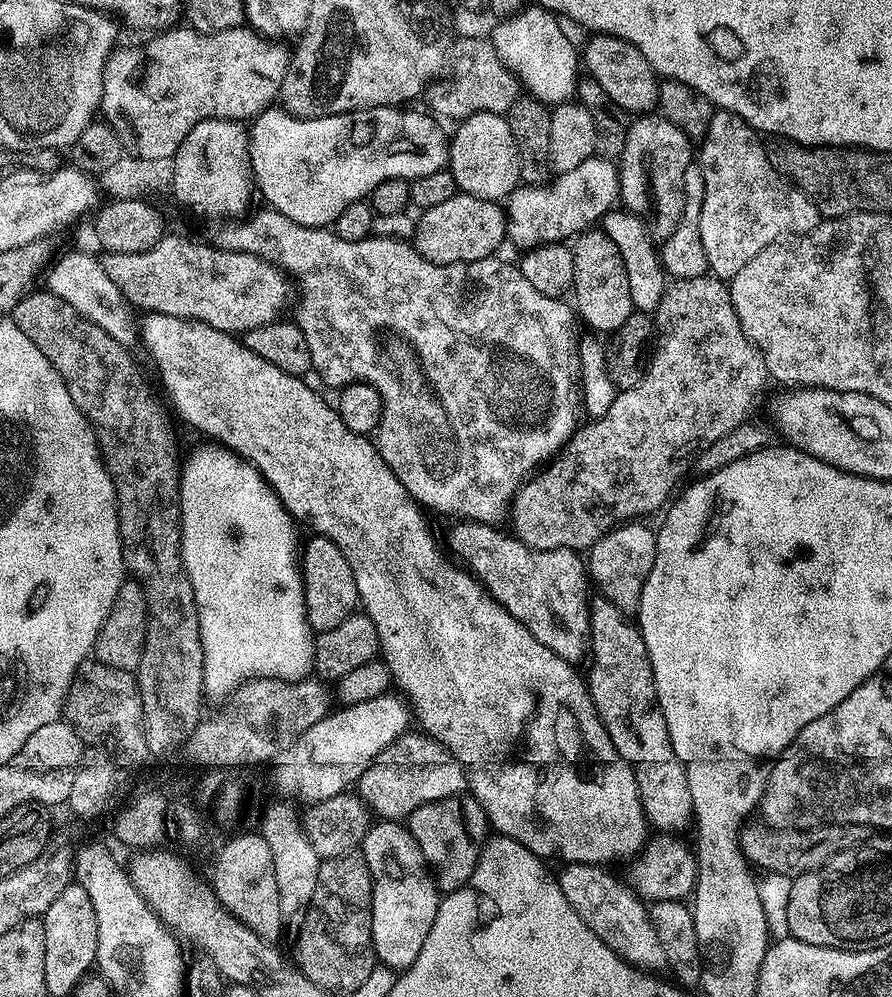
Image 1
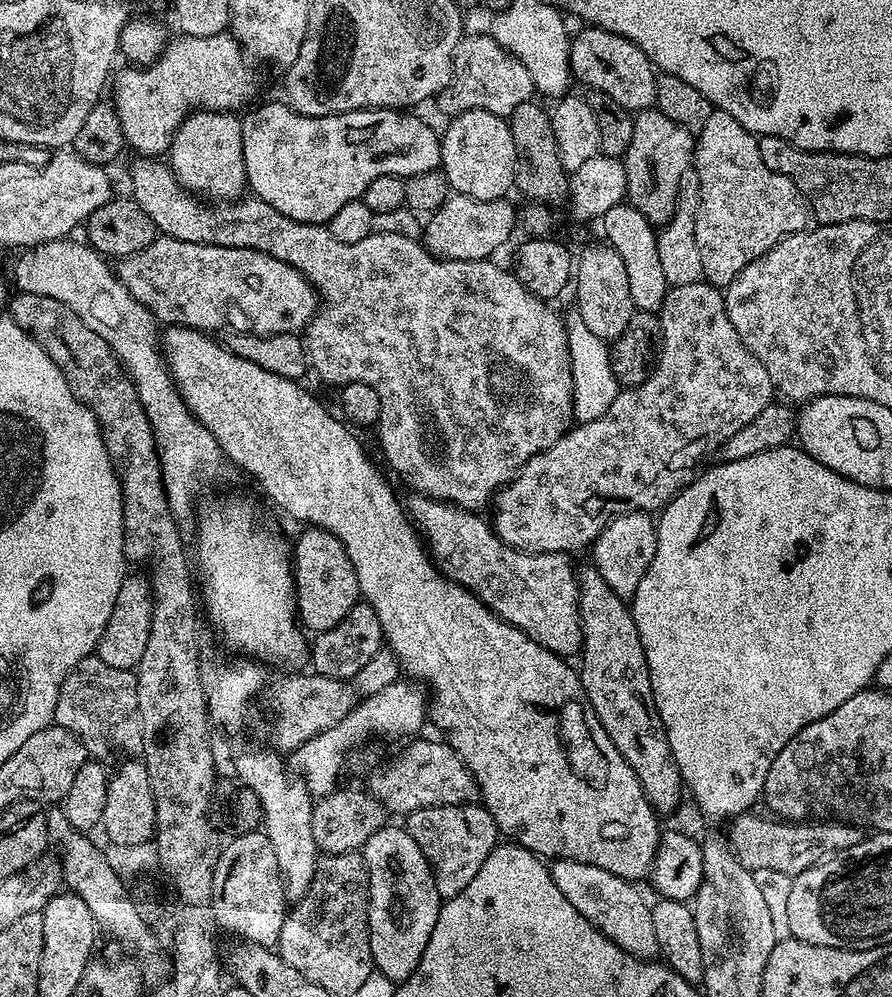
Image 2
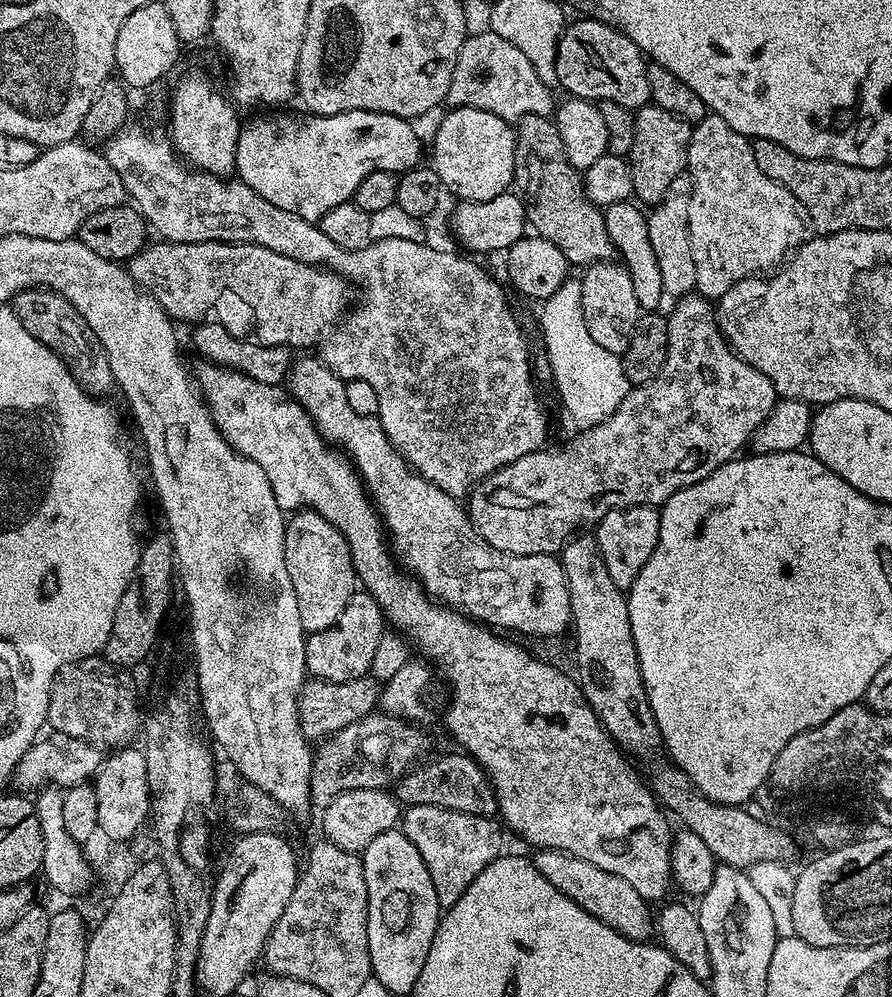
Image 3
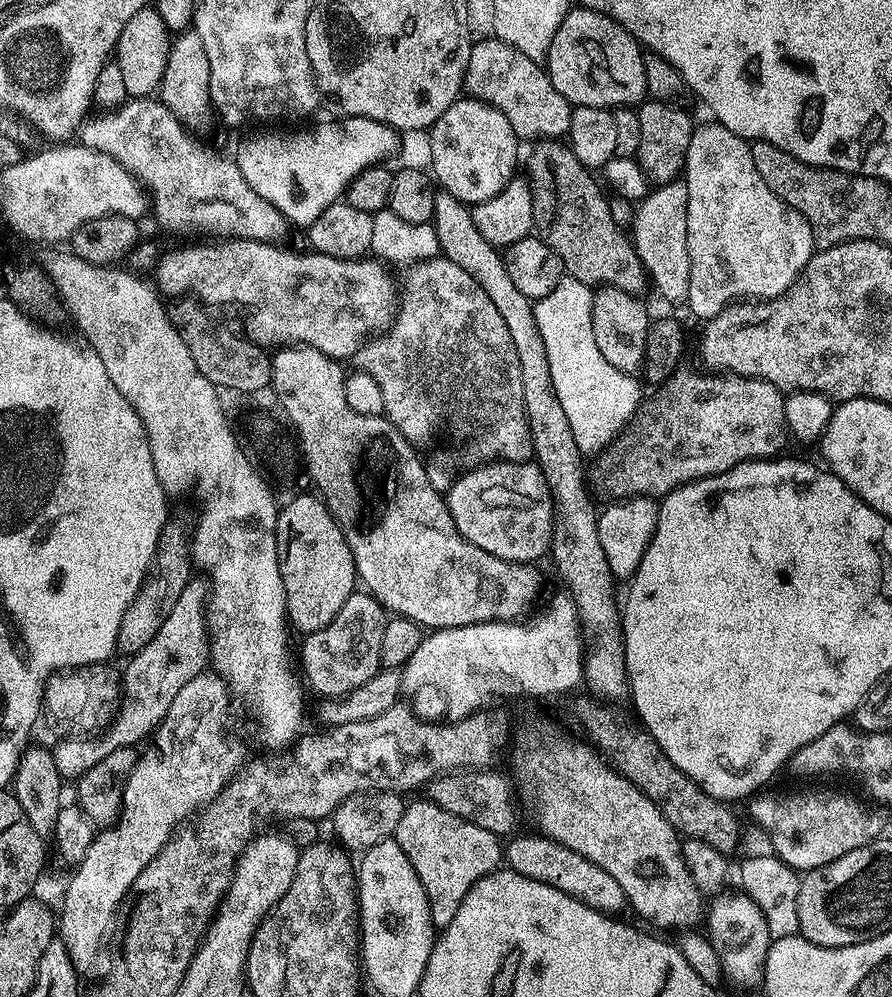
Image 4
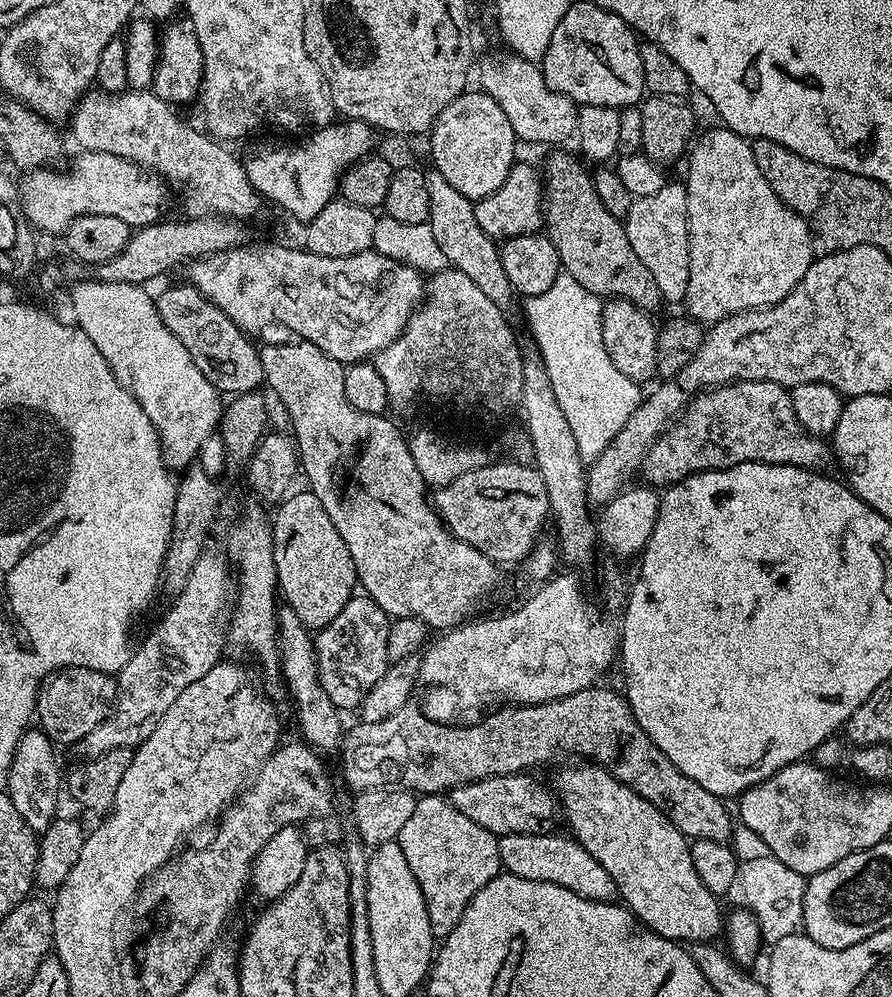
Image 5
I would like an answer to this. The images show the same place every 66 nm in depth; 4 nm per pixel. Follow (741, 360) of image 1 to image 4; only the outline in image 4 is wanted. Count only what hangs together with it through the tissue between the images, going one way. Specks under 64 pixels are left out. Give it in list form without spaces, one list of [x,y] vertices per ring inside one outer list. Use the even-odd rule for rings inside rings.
[[[677,370],[664,381],[659,389],[660,397],[657,400],[645,399],[637,408],[636,413],[628,421],[626,427],[599,453],[600,461],[596,464],[596,484],[605,492],[608,498],[631,498],[634,496],[650,496],[653,498],[663,498],[674,489],[680,488],[684,484],[689,484],[695,480],[701,480],[707,476],[717,476],[734,466],[744,464],[748,460],[759,460],[761,458],[772,458],[786,440],[786,429],[784,426],[784,397],[785,393],[775,388],[770,382],[765,380],[753,380],[750,376],[738,376],[735,374],[712,374],[716,376],[703,376],[700,372],[683,372]],[[497,462],[477,466],[451,481],[446,493],[448,509],[458,530],[474,546],[515,564],[532,564],[539,556],[547,557],[552,546],[554,503],[546,486],[544,472],[535,462]]]

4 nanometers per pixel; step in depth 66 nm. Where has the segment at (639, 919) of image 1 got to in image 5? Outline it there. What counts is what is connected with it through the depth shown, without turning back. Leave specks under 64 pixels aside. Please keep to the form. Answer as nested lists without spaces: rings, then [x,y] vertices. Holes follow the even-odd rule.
[[[516,832],[513,836],[499,837],[500,841],[500,863],[503,871],[509,876],[517,876],[526,882],[539,882],[542,884],[557,884],[562,886],[565,892],[578,894],[582,900],[603,900],[612,902],[617,899],[616,883],[610,874],[606,874],[604,867],[588,853],[576,840],[567,835],[556,836],[557,834],[522,834]]]

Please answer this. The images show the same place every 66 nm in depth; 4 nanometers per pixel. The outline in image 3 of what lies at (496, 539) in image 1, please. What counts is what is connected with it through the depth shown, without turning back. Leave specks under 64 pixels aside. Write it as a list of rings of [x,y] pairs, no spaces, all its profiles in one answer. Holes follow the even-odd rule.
[[[312,354],[301,355],[304,357],[301,360],[299,357],[289,368],[286,391],[304,407],[321,438],[329,445],[342,450],[344,455],[351,459],[353,468],[363,480],[369,497],[382,517],[391,551],[429,597],[463,612],[481,625],[491,626],[496,630],[509,628],[510,631],[521,632],[524,636],[560,636],[563,632],[567,633],[572,622],[570,590],[566,586],[566,574],[559,559],[556,556],[506,554],[484,543],[470,522],[467,507],[457,497],[446,494],[446,490],[438,490],[438,486],[426,482],[426,478],[413,472],[402,458],[402,454],[398,454],[398,450],[394,450],[394,446],[388,441],[379,415],[354,414],[350,401],[346,398],[345,381],[330,371],[315,355],[308,355]]]

